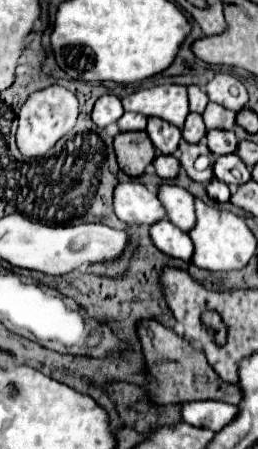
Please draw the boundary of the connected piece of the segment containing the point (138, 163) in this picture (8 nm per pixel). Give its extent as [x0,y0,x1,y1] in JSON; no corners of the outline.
[113,131,155,177]

